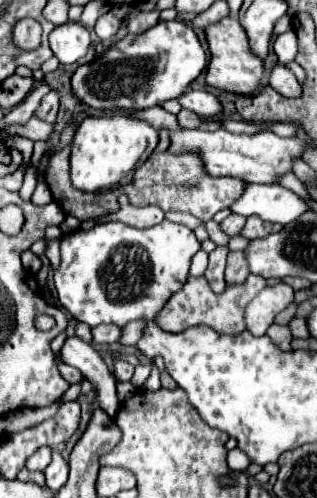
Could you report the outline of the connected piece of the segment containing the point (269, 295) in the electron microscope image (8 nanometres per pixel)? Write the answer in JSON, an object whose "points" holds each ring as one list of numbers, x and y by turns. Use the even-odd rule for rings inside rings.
{"points":[[279,283,273,287,265,287,249,305,247,305,247,329,253,335,265,335,273,325,277,313,281,313,287,305,293,303,293,289,287,283]]}

